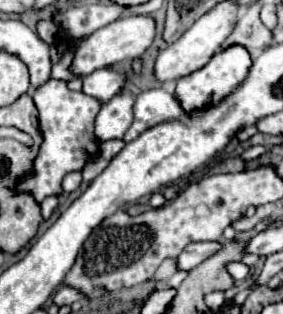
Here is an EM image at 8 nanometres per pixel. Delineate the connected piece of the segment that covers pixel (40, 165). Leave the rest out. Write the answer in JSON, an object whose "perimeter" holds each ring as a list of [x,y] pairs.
{"perimeter":[[[46,82],[32,96],[38,110],[38,122],[44,134],[44,144],[34,160],[34,172],[18,184],[20,192],[34,192],[34,198],[42,202],[46,196],[62,194],[62,178],[66,172],[82,170],[84,164],[96,156],[98,140],[94,136],[94,122],[100,102],[84,92],[74,92],[66,82]]]}

